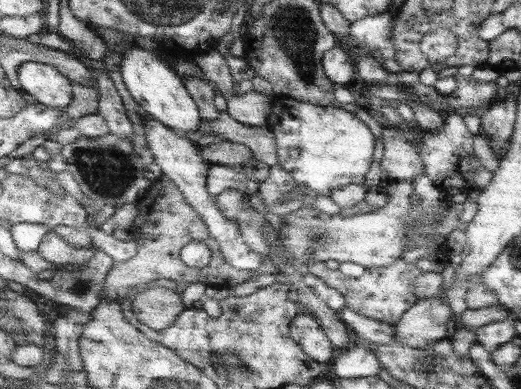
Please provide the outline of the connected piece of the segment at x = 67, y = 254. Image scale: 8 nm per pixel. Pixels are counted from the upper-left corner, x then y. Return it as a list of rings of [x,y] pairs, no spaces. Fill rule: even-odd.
[[[54,231],[44,235],[42,244],[37,252],[43,259],[60,267],[68,264],[88,264],[90,259],[97,253],[96,247],[88,250],[75,249],[72,245],[64,242]]]

